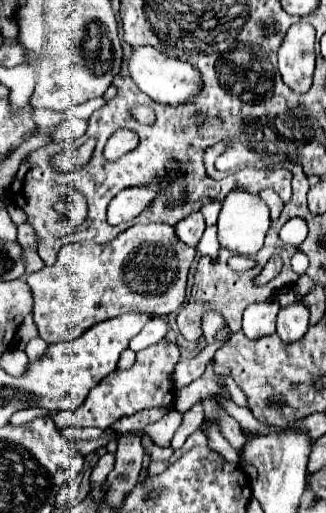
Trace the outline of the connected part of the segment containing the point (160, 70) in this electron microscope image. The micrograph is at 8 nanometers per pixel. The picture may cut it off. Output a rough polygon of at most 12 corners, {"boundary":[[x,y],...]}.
{"boundary":[[153,46],[133,48],[129,72],[157,104],[199,96],[197,68]]}

